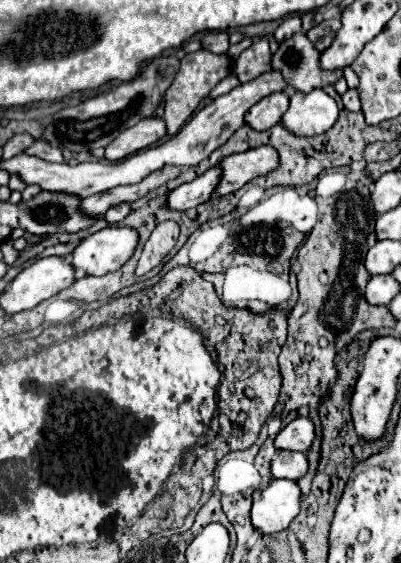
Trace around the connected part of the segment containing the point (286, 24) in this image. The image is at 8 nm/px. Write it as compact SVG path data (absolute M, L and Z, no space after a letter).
M290 16L290 18L286 18L278 28L276 28L276 32L274 32L274 38L276 38L276 42L280 44L280 42L284 42L286 38L290 38L292 34L296 34L296 32L300 32L302 28L300 28L300 18L298 16Z

